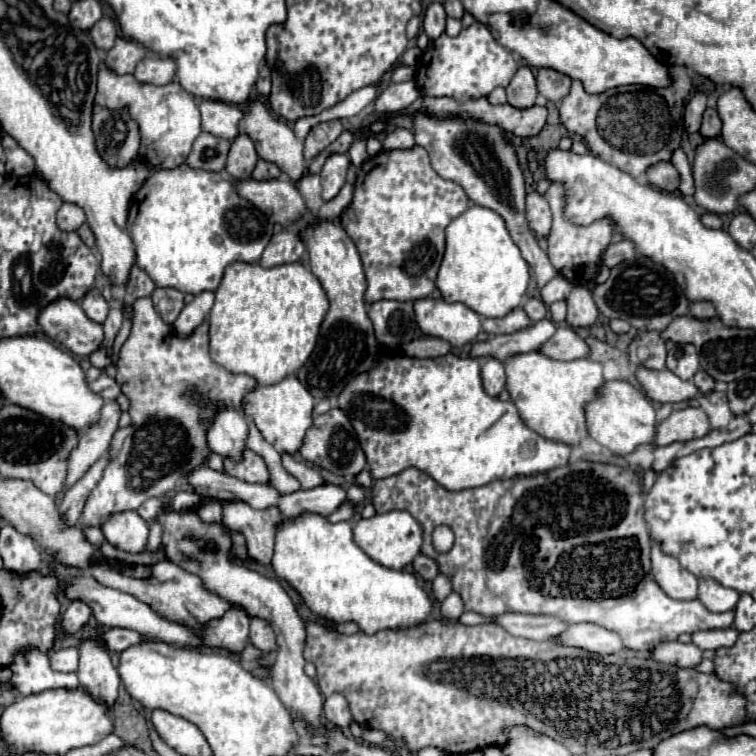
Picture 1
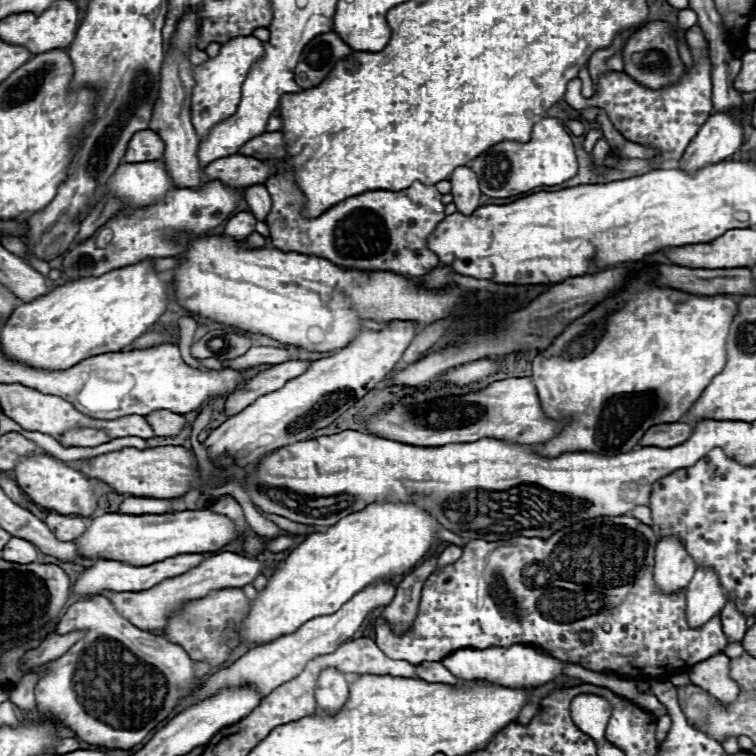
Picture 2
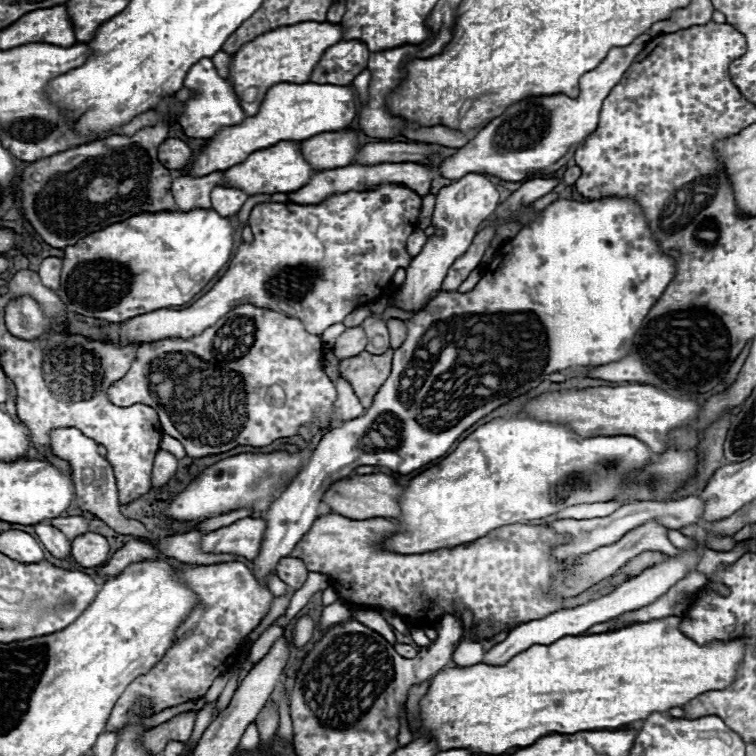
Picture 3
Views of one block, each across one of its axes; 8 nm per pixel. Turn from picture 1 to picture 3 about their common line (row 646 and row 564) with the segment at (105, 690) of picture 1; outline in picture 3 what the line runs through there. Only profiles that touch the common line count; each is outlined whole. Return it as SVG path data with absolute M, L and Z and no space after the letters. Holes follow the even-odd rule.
M86 532L72 542L72 556L84 568L100 568L108 562L108 542L104 536Z

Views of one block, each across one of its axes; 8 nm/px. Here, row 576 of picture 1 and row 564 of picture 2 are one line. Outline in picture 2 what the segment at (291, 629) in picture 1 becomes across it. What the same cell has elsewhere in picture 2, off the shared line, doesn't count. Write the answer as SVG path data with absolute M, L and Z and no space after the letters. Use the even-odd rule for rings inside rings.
M222 552L222 554L206 558L200 566L196 566L180 576L162 580L160 584L156 584L154 588L150 588L146 592L104 592L102 596L106 596L114 604L114 608L118 608L118 614L126 616L134 626L138 626L142 630L164 630L168 614L172 614L176 608L180 608L182 602L204 598L210 590L240 588L240 586L252 584L256 576L264 574L264 570L266 570L266 564L260 562L258 558L248 558L248 556L234 554L234 552Z

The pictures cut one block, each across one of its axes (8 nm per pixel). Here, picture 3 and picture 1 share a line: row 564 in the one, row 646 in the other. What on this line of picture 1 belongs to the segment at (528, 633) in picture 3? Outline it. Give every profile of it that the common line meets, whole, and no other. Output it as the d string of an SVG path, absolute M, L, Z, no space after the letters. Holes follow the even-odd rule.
M678 640L662 642L650 652L656 662L666 662L682 668L694 668L702 660L702 650L694 644L682 644Z

